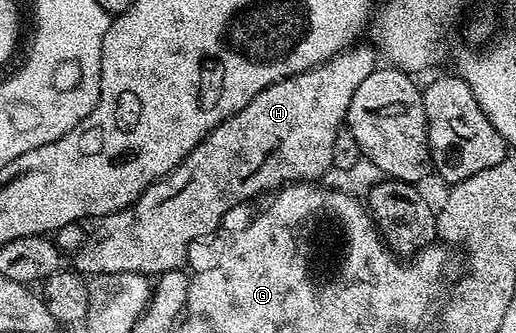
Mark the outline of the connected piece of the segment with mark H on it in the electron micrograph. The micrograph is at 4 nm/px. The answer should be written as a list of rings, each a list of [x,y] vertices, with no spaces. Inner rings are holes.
[[[361,45],[350,46],[309,71],[272,83],[242,111],[220,123],[175,170],[154,181],[129,207],[98,218],[97,228],[89,231],[89,240],[83,249],[72,252],[72,270],[86,277],[156,277],[164,271],[176,271],[186,266],[189,246],[199,239],[212,236],[216,232],[213,230],[224,221],[225,214],[232,207],[239,206],[244,199],[260,191],[272,192],[285,184],[320,180],[324,172],[333,166],[332,153],[336,135],[345,127],[345,114],[351,105],[351,97],[355,97],[355,89],[359,89],[363,80],[379,66],[378,52],[372,46],[357,46]]]

